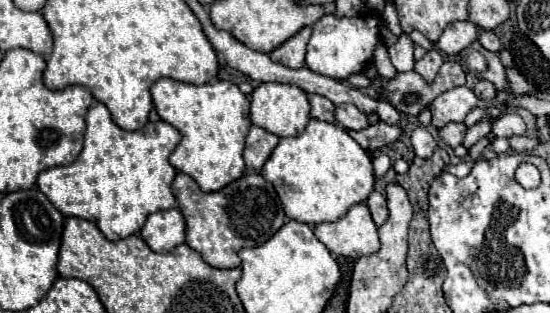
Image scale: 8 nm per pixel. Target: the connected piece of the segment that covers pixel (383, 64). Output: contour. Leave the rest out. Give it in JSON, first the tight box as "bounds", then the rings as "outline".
{"bounds":[373,44,397,80],"outline":[[[377,44],[377,50],[373,50],[373,66],[377,68],[379,76],[383,76],[387,80],[397,74],[397,70],[393,68],[393,64],[389,60],[389,54],[387,54],[385,44]]]}

